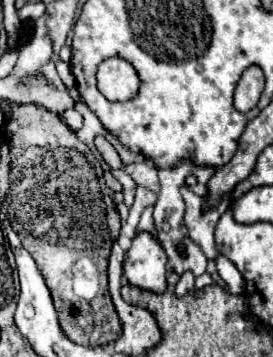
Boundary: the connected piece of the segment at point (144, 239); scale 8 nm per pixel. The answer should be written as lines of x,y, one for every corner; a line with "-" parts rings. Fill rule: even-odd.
141,232
133,238
131,248
127,250
123,272
131,286
149,290
155,294
165,292
167,276
167,256
163,246
147,232

